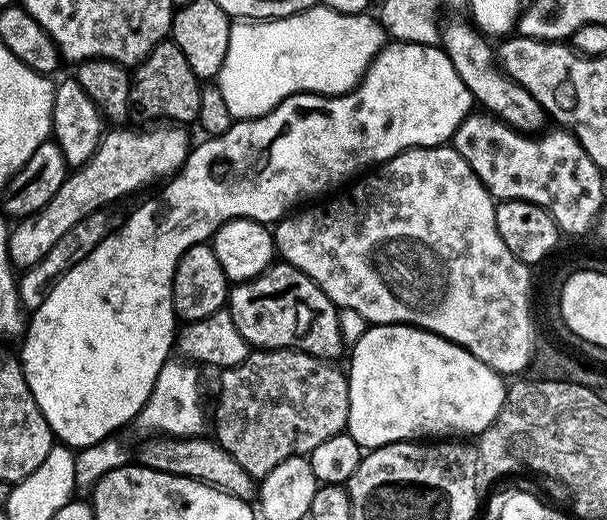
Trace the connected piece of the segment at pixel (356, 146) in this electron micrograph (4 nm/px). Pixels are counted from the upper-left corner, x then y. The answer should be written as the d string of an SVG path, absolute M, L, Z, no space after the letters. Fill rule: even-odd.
M391 42L375 55L373 62L367 67L363 81L351 92L346 92L343 96L318 96L315 92L298 92L285 98L273 111L263 116L255 116L252 120L235 120L231 128L225 130L220 136L203 138L200 144L198 141L187 155L183 167L158 189L160 192L156 196L149 197L144 204L137 205L132 210L131 217L116 232L115 229L108 231L106 238L97 246L97 250L93 250L93 254L89 254L89 258L81 258L81 262L74 264L64 276L59 277L48 290L45 302L41 302L39 309L30 313L26 321L25 331L21 337L23 349L17 352L17 359L23 366L25 382L45 422L49 422L52 437L60 445L66 445L72 450L80 450L108 439L115 434L118 428L125 427L130 420L132 423L138 417L139 411L143 409L153 390L153 382L157 382L157 374L161 374L161 366L172 355L177 344L177 327L175 328L177 317L173 306L173 274L185 250L189 250L195 244L208 243L216 230L230 220L256 220L258 224L274 225L292 210L342 189L348 183L346 180L350 176L363 171L366 173L376 166L381 166L385 161L392 160L407 148L438 148L446 145L454 137L457 126L461 126L461 122L472 111L472 108L471 91L467 89L465 82L461 82L461 74L453 70L453 62L449 62L442 47L433 44Z

